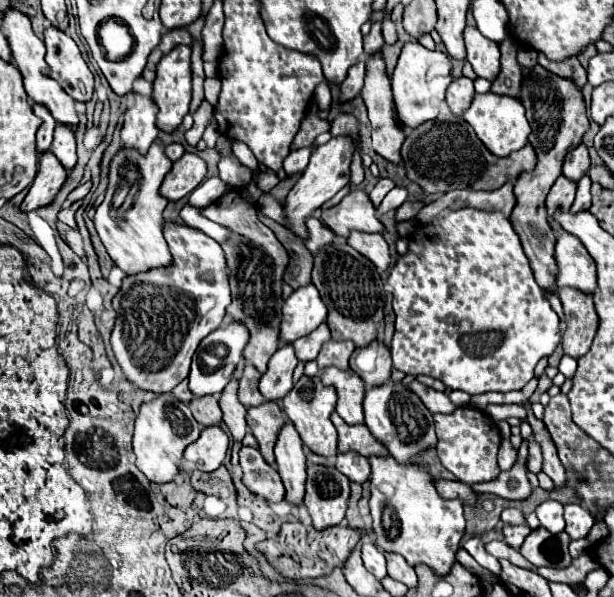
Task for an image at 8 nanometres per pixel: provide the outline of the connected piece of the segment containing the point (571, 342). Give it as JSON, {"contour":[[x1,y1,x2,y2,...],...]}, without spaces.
{"contour":[[572,287,558,291,558,297,566,315,566,331,562,335,562,349,566,355,578,359,588,349,598,329,598,315,592,305,592,297]]}

